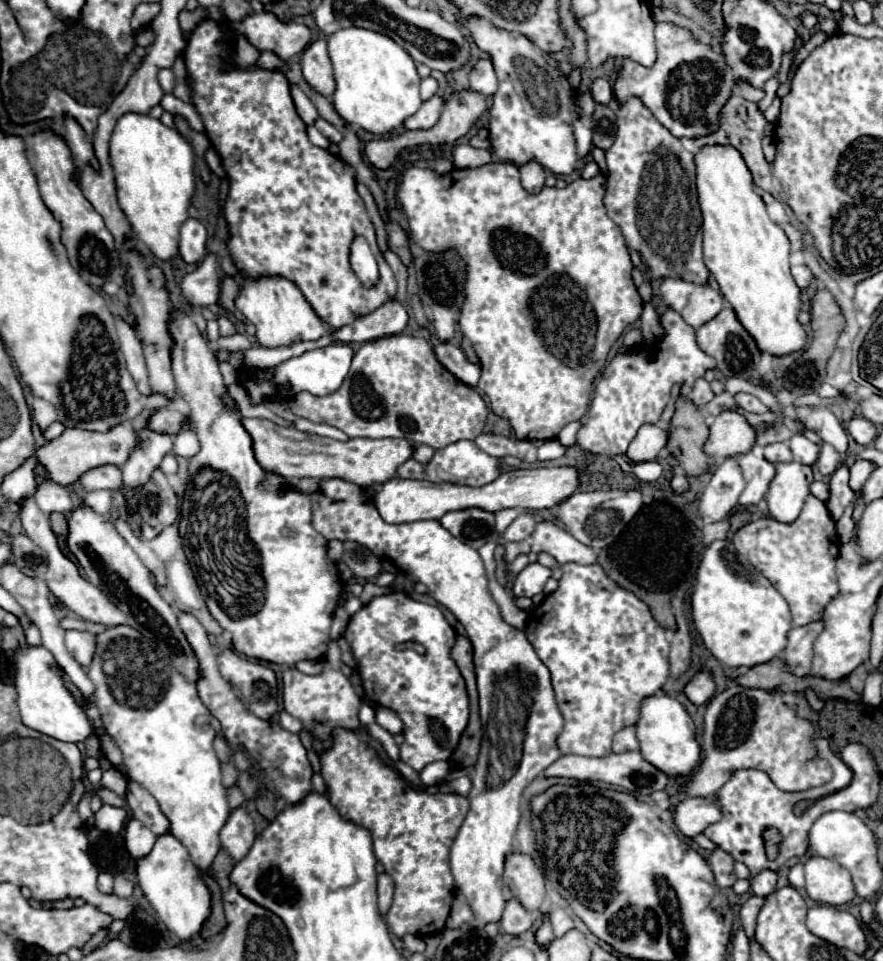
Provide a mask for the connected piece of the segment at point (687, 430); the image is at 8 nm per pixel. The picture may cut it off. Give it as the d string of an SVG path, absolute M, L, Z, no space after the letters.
M687 397L677 399L677 411L667 431L671 437L663 453L671 455L691 477L703 475L709 469L709 455L703 451L709 427L699 409Z

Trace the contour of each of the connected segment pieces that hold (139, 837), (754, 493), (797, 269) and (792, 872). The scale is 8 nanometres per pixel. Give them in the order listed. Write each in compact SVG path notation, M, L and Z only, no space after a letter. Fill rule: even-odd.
M131 817L125 825L125 845L131 853L131 857L143 857L153 849L155 833L151 833L143 823L139 823L135 817Z
M753 453L739 455L737 461L747 481L747 487L739 497L739 505L755 505L765 497L769 483L775 477L775 465L763 457L755 457Z
M795 265L795 267L791 267L791 275L793 275L795 283L797 283L801 289L807 289L809 283L811 283L811 279L813 279L813 273L811 273L805 265Z
M795 865L789 869L789 883L795 887L795 889L801 889L805 885L805 879L803 879L803 865Z

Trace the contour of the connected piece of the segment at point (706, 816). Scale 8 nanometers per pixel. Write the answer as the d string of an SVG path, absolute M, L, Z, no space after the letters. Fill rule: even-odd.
M687 797L673 813L677 831L685 837L697 837L703 829L707 829L707 825L713 825L719 817L723 817L717 805L715 797Z

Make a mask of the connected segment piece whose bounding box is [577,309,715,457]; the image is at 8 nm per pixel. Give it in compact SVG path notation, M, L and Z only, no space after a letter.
M665 309L661 315L661 325L665 335L657 341L655 355L649 355L645 349L633 349L617 353L609 361L595 385L587 423L577 433L579 447L607 457L625 453L641 425L659 423L661 411L665 409L675 383L681 383L681 395L689 395L693 383L703 377L707 369L715 369L715 359L699 349L695 341L695 329L687 325L679 313Z

